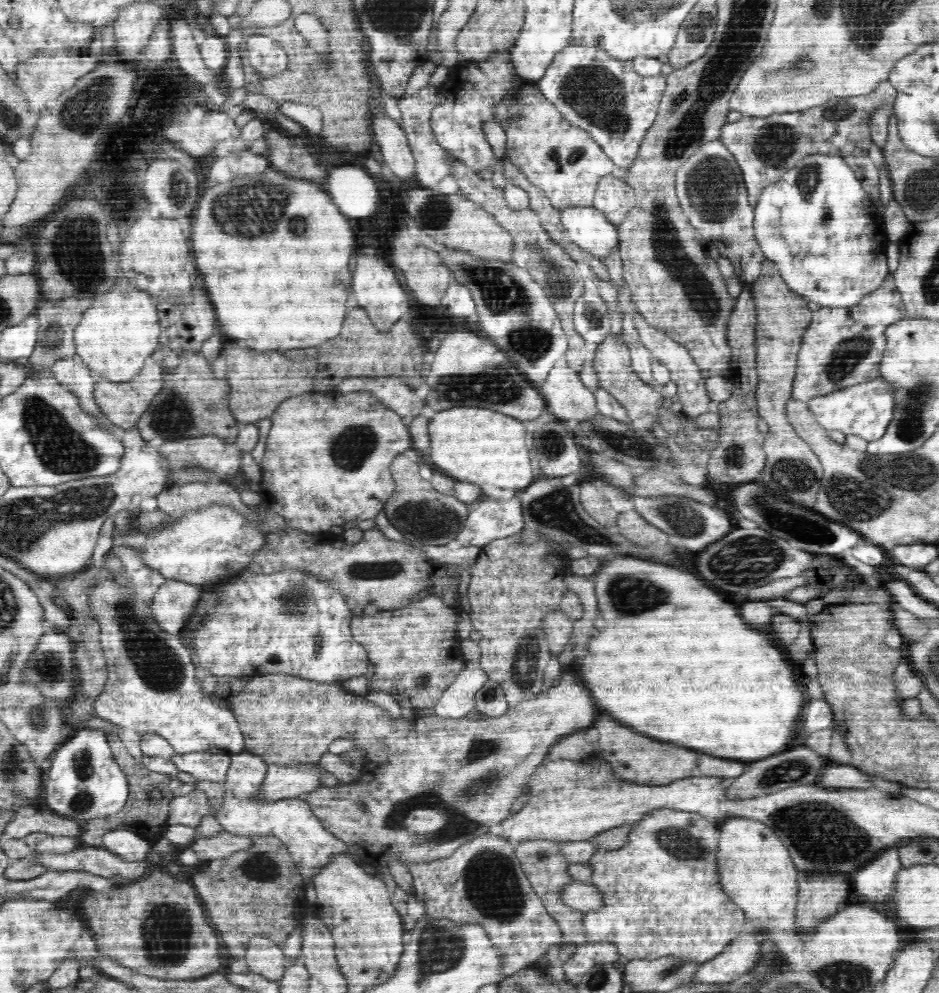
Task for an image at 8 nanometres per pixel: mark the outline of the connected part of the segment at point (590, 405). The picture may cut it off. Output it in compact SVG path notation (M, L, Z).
M562 362L552 367L541 393L554 416L569 422L584 422L598 414L595 394L580 381L579 373Z

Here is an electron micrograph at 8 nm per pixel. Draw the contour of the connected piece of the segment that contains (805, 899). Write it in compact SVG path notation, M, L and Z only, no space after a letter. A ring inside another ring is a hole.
M798 874L795 929L807 936L812 928L834 916L848 898L848 882L842 875Z

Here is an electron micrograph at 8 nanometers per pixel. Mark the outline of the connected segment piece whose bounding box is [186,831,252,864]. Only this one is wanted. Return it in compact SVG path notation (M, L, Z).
M227 831L212 836L210 838L198 837L190 846L186 846L199 857L201 864L218 860L220 858L228 858L233 852L240 849L247 849L252 845L249 837L236 835Z

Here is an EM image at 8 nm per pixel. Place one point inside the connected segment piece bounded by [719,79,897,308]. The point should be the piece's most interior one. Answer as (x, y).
(812, 218)

